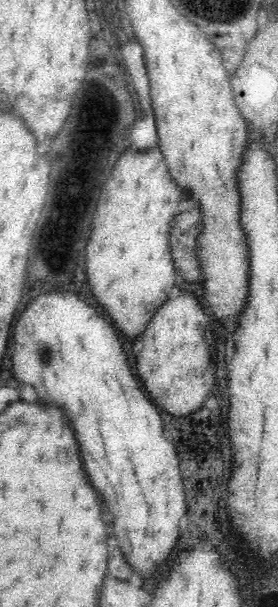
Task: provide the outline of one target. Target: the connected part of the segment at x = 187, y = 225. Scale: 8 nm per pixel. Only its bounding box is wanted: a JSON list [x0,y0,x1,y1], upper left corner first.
[169,208,201,283]

